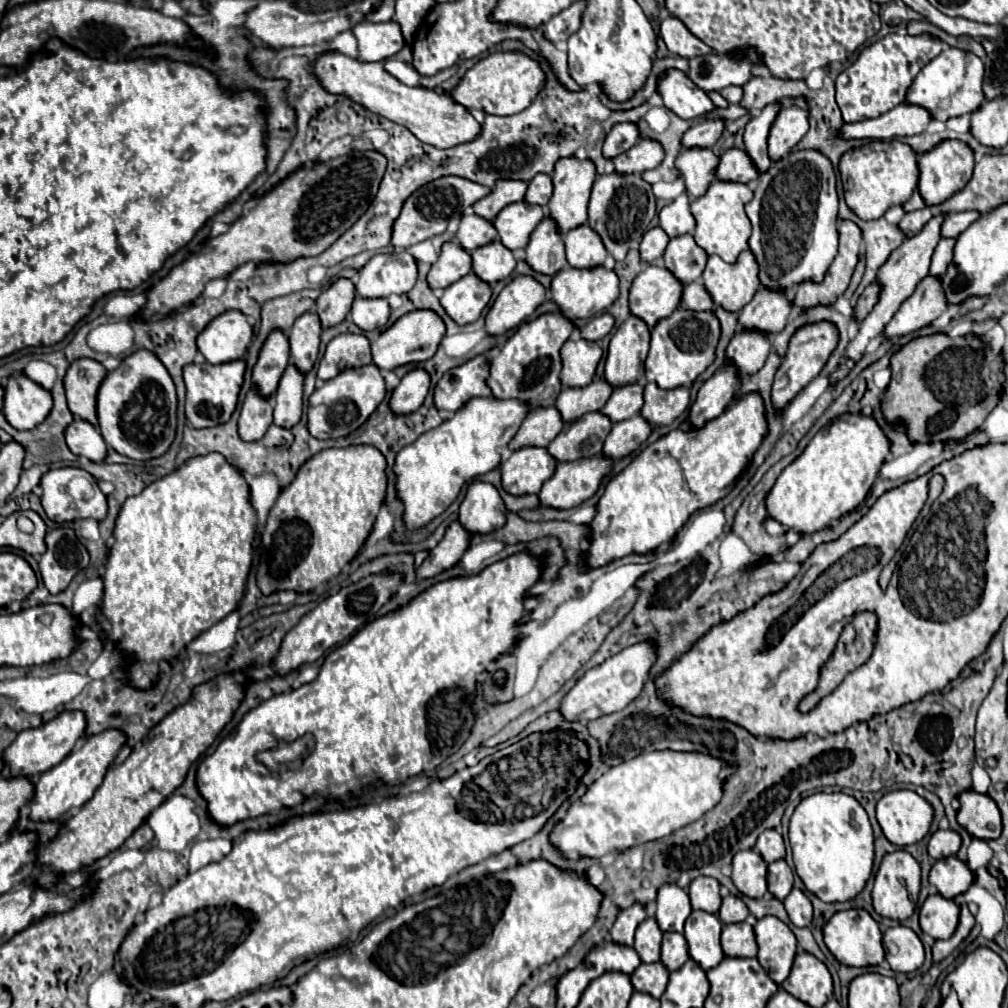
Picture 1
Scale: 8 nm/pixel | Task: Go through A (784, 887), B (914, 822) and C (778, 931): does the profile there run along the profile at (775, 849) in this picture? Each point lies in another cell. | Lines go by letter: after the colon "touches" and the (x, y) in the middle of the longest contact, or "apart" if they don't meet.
A: touches (775, 861)
B: apart
C: apart

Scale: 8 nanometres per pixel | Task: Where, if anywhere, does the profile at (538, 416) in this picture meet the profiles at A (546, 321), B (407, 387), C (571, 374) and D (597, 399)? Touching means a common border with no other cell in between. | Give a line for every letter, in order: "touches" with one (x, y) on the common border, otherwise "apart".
A: touches (543, 406)
B: apart
C: apart
D: touches (560, 414)

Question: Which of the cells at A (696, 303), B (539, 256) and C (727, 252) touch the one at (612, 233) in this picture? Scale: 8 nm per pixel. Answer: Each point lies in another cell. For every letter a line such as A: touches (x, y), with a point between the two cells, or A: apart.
A: apart
B: apart
C: apart

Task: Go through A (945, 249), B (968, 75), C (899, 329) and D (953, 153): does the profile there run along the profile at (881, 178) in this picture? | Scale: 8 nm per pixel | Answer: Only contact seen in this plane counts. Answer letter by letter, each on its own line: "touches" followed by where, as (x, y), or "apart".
A: apart
B: apart
C: apart
D: touches (919, 172)

